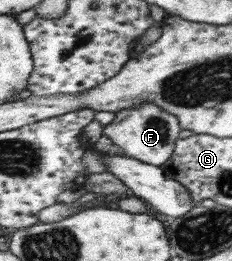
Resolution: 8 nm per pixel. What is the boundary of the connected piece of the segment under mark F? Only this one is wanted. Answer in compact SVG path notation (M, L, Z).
M140 104L138 108L126 108L115 114L114 120L104 129L104 134L113 141L128 157L132 157L146 164L162 166L168 163L172 154L176 152L176 142L180 138L182 127L178 116L170 114L152 104Z

